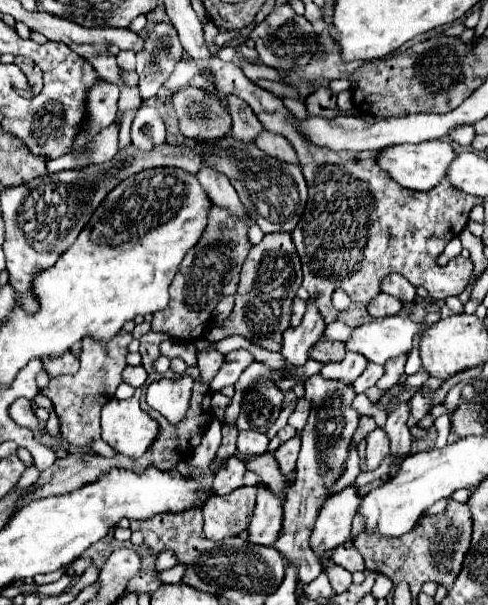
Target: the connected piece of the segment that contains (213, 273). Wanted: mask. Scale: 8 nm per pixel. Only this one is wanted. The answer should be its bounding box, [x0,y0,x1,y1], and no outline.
[151,207,251,341]

